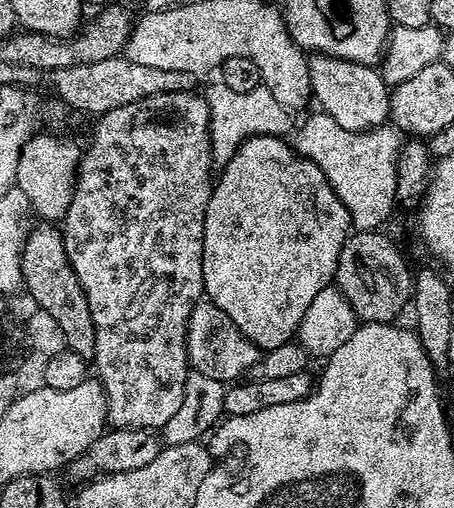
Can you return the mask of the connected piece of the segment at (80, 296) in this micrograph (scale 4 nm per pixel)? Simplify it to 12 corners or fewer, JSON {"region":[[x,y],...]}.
{"region":[[59,226],[24,236],[22,287],[66,348],[91,360],[96,330]]}

